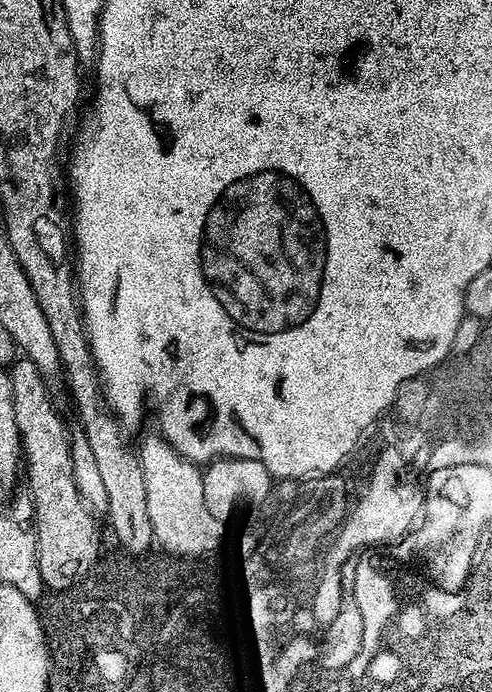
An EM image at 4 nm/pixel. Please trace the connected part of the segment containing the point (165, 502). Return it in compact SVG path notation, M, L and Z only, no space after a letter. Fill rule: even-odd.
M154 432L143 438L140 448L138 444L138 455L145 479L146 507L152 532L158 532L162 542L177 552L200 552L223 543L226 526L206 508L201 469L177 454L163 436Z

